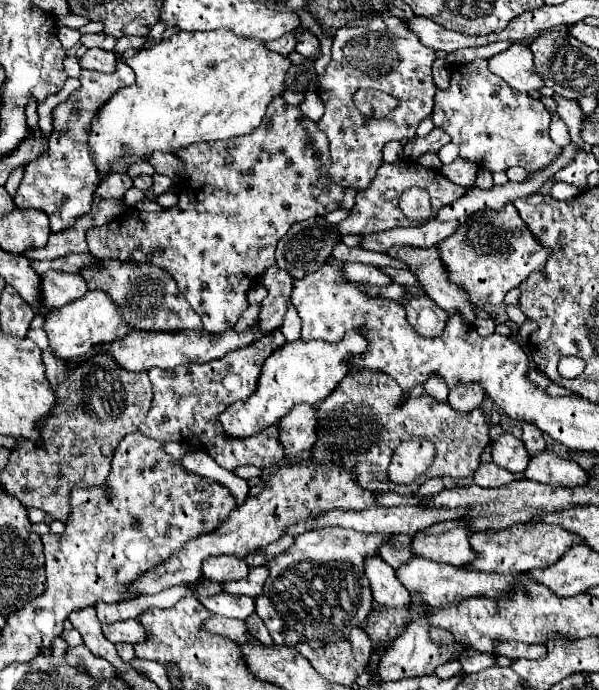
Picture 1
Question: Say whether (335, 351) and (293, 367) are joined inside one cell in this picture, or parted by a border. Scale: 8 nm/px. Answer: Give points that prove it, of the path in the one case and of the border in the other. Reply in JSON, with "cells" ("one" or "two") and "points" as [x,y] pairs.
{"cells":"one","points":[[297,367]]}

